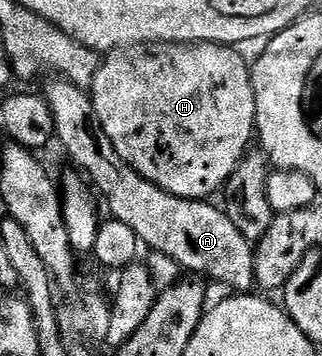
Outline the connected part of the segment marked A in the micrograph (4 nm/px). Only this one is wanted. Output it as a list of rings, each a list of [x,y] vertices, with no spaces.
[[[50,78],[46,82],[47,84],[40,88],[40,94],[48,102],[48,110],[52,110],[52,118],[56,118],[54,134],[57,143],[59,145],[62,143],[67,158],[76,164],[74,166],[77,171],[82,173],[85,179],[93,185],[97,195],[102,200],[106,199],[109,215],[115,220],[124,222],[124,226],[129,226],[132,234],[136,234],[138,241],[145,247],[147,244],[147,249],[150,252],[168,254],[168,258],[172,258],[172,262],[176,262],[179,269],[186,271],[187,268],[190,271],[187,273],[193,274],[195,277],[205,278],[207,281],[215,280],[216,283],[230,288],[226,290],[233,290],[238,294],[249,293],[256,284],[254,278],[255,245],[250,244],[248,238],[244,238],[244,234],[240,234],[240,230],[236,230],[236,225],[232,222],[232,218],[228,218],[226,211],[219,205],[217,208],[216,205],[210,204],[214,202],[209,199],[180,198],[176,194],[148,182],[148,178],[144,178],[139,172],[132,170],[132,166],[128,166],[128,162],[124,162],[124,158],[120,158],[116,146],[112,146],[112,138],[108,138],[108,134],[104,134],[104,126],[100,126],[98,115],[94,109],[94,101],[89,91],[77,88],[75,84],[65,78]]]

